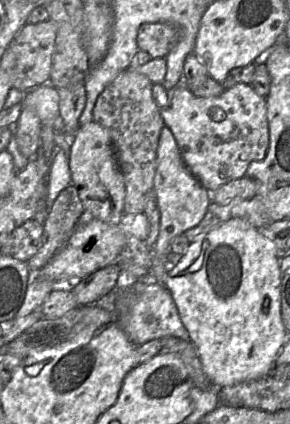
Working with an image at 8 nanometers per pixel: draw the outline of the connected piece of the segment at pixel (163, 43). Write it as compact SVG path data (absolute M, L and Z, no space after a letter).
M145 23L139 27L137 45L152 58L166 58L180 38L181 29L174 23Z

